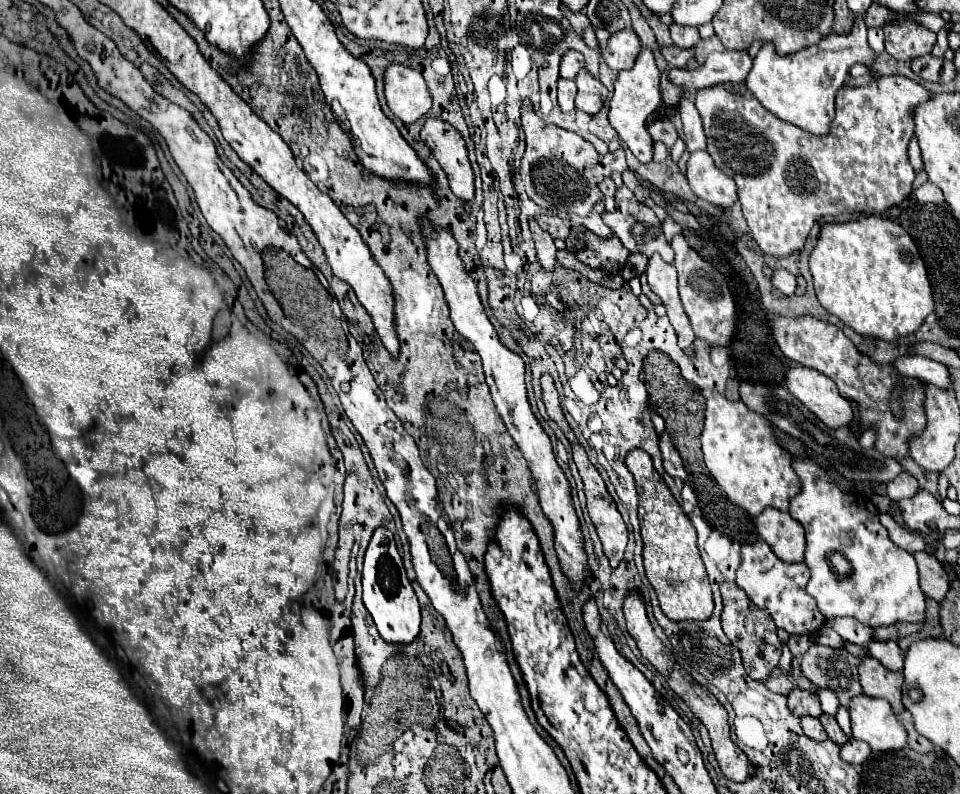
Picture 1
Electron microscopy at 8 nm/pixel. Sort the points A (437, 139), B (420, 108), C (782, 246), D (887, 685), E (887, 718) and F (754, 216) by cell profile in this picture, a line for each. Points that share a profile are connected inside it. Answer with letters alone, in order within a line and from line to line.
A
B
C F
D
E

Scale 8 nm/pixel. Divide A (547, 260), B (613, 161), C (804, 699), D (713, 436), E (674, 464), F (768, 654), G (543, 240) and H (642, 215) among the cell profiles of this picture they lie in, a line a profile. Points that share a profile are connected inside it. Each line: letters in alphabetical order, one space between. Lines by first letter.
A G
B
C
D
E
F
H

